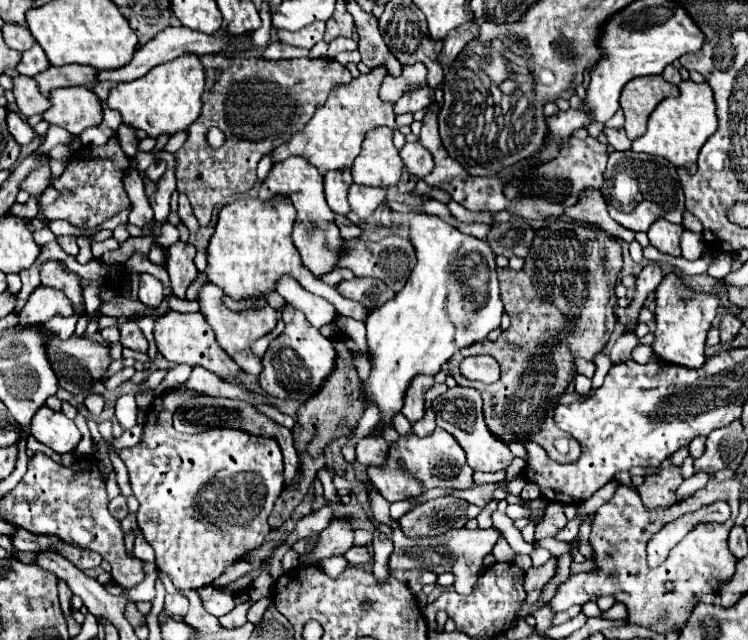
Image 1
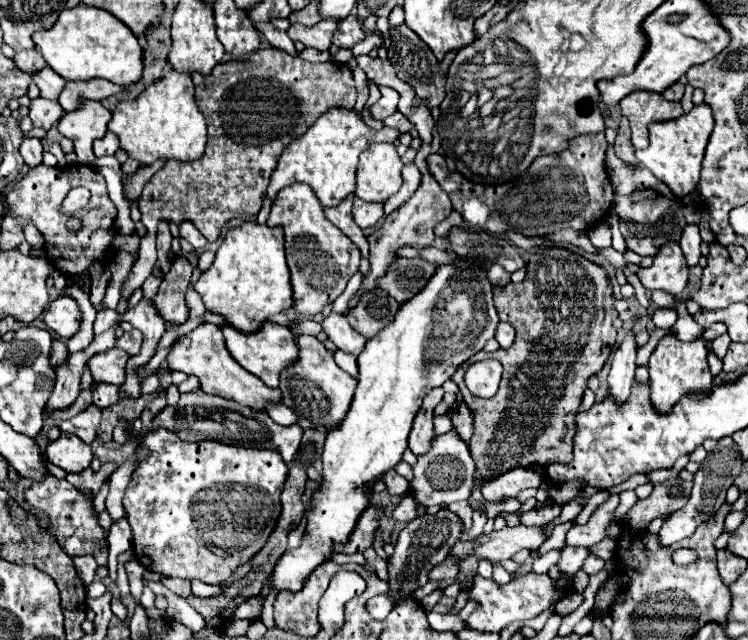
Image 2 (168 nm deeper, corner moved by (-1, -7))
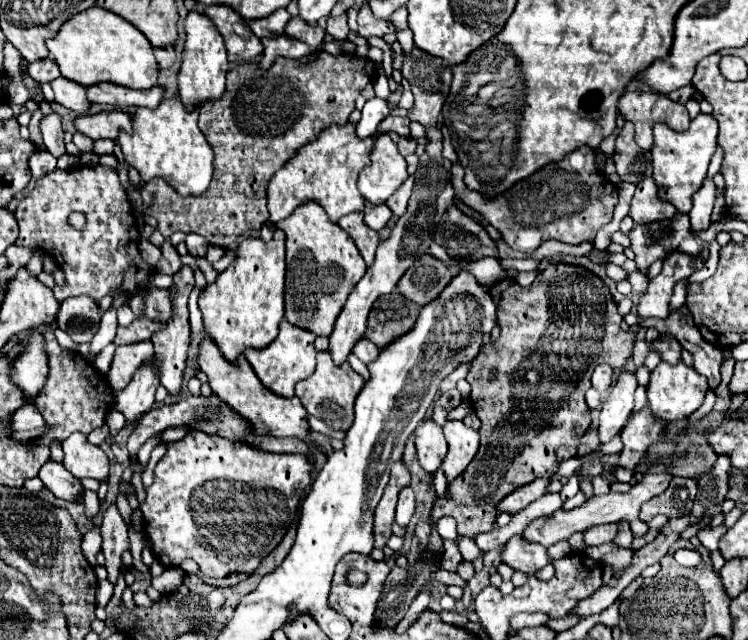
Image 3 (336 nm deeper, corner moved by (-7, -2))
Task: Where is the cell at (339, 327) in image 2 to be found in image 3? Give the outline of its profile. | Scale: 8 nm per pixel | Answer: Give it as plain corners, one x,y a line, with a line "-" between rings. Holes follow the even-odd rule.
360,338
358,344
354,344
352,352
354,352
364,364
368,364
370,360
374,360
374,356
378,356
380,350
378,350
378,346
376,346
374,342
370,342
368,338

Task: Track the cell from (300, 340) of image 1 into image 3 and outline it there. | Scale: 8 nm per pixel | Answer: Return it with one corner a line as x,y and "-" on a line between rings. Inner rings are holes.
328,350
318,352
318,366
312,376
300,380
296,384
296,396
302,400
306,412
324,420
332,428
348,428
354,420
354,400
358,396
358,388
362,388
364,378
356,374
350,364
334,364

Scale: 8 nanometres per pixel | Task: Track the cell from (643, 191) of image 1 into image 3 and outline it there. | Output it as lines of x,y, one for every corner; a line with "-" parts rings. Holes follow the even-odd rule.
676,212
672,220
654,220
648,224
636,224
628,232
628,238
632,242
638,270
644,274
652,262
666,258
666,254
674,248
690,256
698,256
702,250
702,240
690,232
688,214
682,212

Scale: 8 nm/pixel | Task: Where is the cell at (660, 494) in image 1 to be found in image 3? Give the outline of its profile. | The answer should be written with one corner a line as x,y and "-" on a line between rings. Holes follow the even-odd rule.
674,476
670,486
656,498
648,500
640,510
640,520
650,522
656,514
664,514
666,518
676,518
690,512
696,498
696,480

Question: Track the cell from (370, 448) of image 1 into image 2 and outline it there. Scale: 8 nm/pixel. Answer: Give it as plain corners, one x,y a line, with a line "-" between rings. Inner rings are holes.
390,469
390,471
384,475
384,481
386,481
388,493
390,493
392,497
394,497
394,495
402,497
402,495
408,491
408,481
406,481
404,477
400,477
394,469

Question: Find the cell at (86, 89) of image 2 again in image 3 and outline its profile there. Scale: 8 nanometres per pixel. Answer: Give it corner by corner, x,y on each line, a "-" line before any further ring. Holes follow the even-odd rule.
92,84
86,90
88,90
86,96
90,102
108,104
122,110
130,110
134,106
156,108
158,102
162,100
160,86
154,86
150,90
132,90
132,88
122,88
118,84

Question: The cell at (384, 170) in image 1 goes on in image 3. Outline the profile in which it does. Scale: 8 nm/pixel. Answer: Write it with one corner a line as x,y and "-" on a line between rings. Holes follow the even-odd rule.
380,134
376,136
376,146
372,150
372,156
370,156
370,166
364,166
362,172
360,172
360,178
358,178
358,190
360,194
372,202
372,204
384,204
402,184
404,180
408,178
408,172
406,172
406,160
402,158
402,154
398,152
398,146
392,142
392,138
388,134

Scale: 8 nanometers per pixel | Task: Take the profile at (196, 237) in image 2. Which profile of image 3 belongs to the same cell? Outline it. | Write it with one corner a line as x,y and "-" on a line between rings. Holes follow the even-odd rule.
190,232
190,234
186,234
186,246
188,246
188,252
192,254
192,256
204,256
206,254
206,248
208,248
208,244
206,244
206,238
204,236
198,236
198,234
194,234
194,232

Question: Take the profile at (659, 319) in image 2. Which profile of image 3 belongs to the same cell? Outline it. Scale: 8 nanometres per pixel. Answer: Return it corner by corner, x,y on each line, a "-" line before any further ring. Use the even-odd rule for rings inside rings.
686,280
684,282
678,282
676,288
674,288
674,294
672,294
672,300
670,300
670,312
676,312
684,306
686,302

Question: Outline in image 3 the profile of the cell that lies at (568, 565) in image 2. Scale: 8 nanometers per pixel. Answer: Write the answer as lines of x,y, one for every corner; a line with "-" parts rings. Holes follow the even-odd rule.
600,524
590,528
588,532
584,532
584,542
586,546
600,546
606,544
610,540
614,540
614,536
618,534
618,524

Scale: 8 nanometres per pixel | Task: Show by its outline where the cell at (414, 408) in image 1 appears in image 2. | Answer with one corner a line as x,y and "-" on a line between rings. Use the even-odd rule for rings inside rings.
432,389
432,393
428,397
424,397
422,409
416,415
416,421
412,425
410,437
408,437
408,449
420,457
420,453
428,453
428,447
432,449
432,439
434,435
434,425
432,425
432,417
434,417
434,409
436,405
442,401
444,397
444,389

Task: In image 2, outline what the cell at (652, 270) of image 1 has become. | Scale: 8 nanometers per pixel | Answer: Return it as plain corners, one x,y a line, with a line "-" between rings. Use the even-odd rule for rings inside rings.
630,331
620,349
612,355
612,369
608,375
610,397
618,405
628,399
630,387
634,383
634,371
636,371
636,339
634,333

